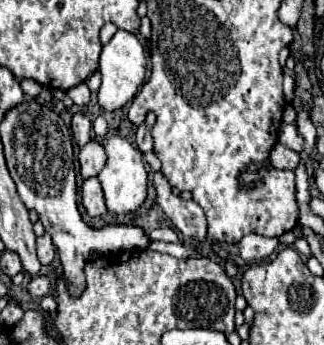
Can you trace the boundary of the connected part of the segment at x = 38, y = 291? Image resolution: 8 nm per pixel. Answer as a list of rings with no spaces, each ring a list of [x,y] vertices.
[[[42,275],[42,277],[34,277],[34,279],[30,281],[30,285],[28,285],[28,291],[30,291],[34,297],[44,297],[44,295],[50,293],[52,283],[54,283],[52,277],[46,277],[46,275]]]

